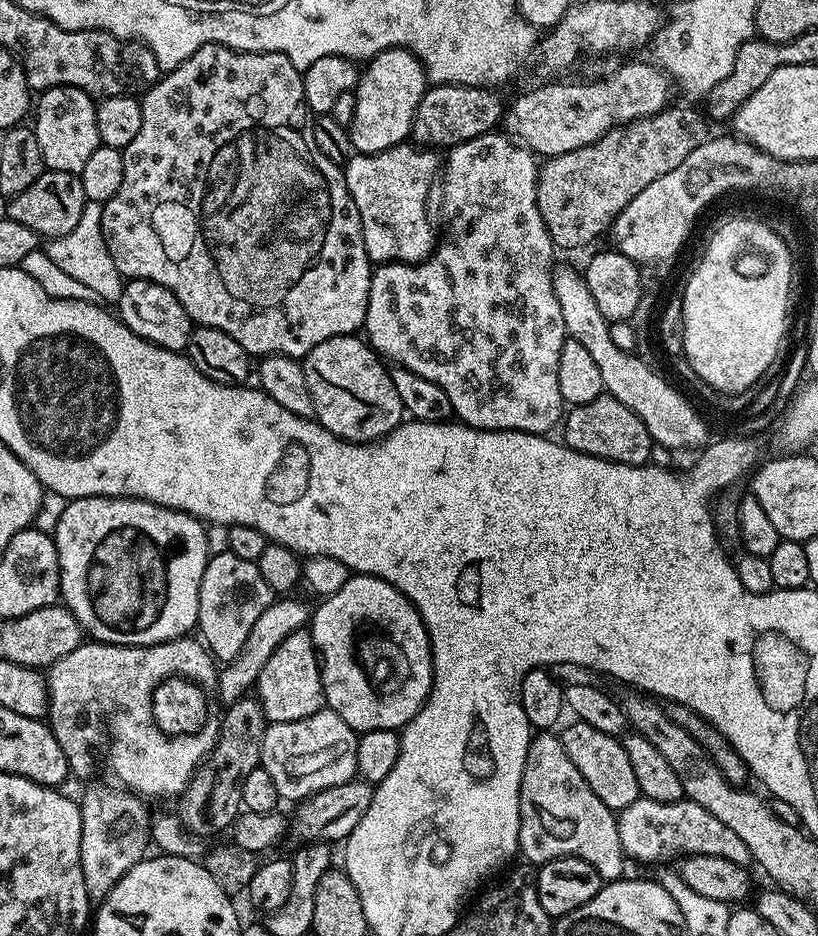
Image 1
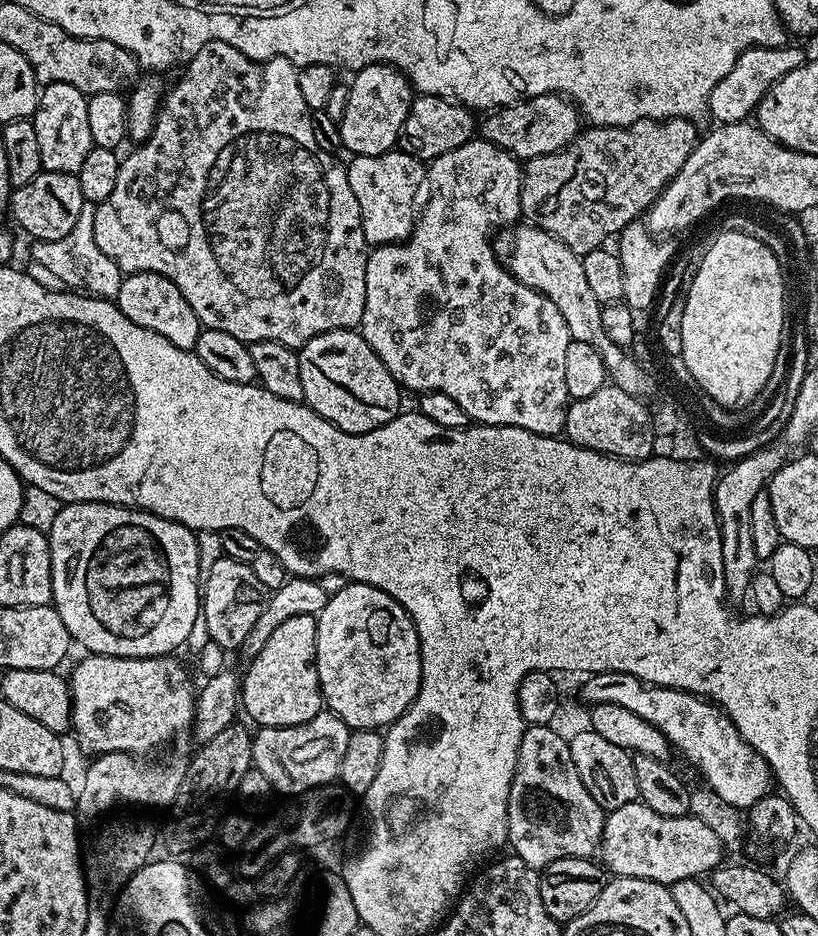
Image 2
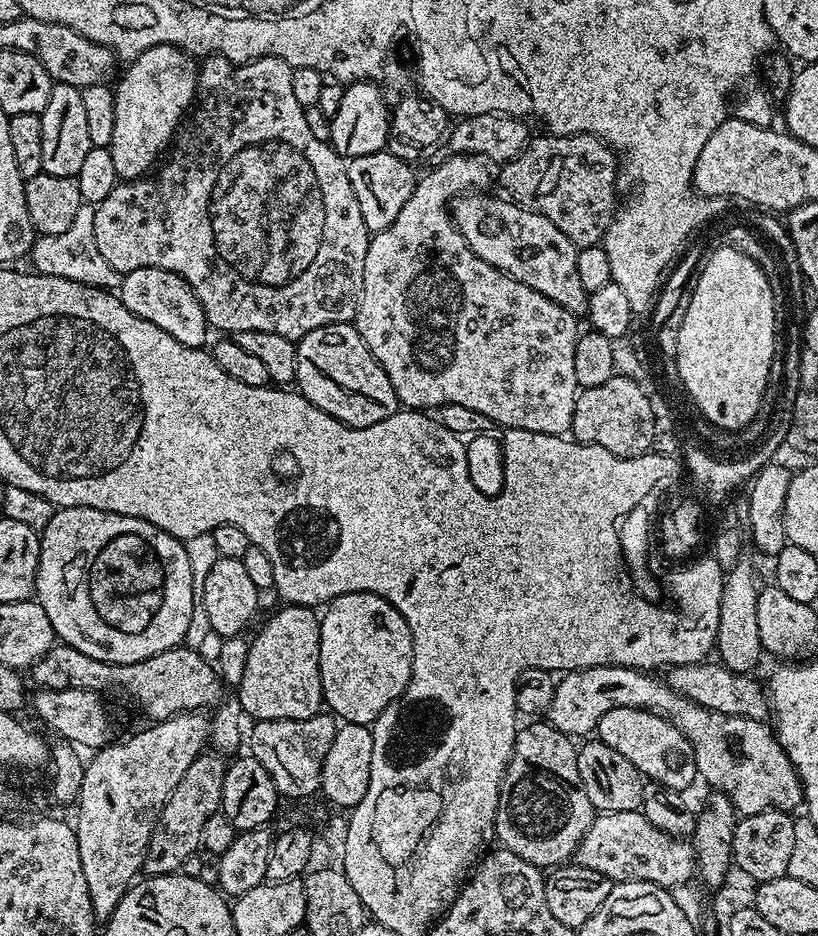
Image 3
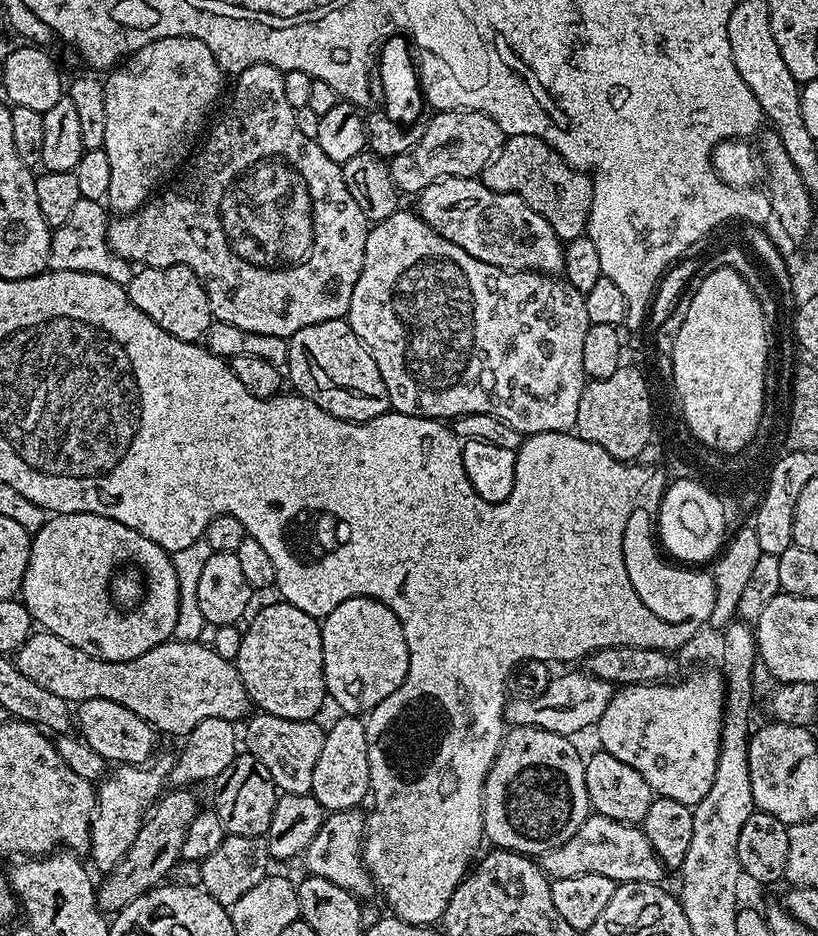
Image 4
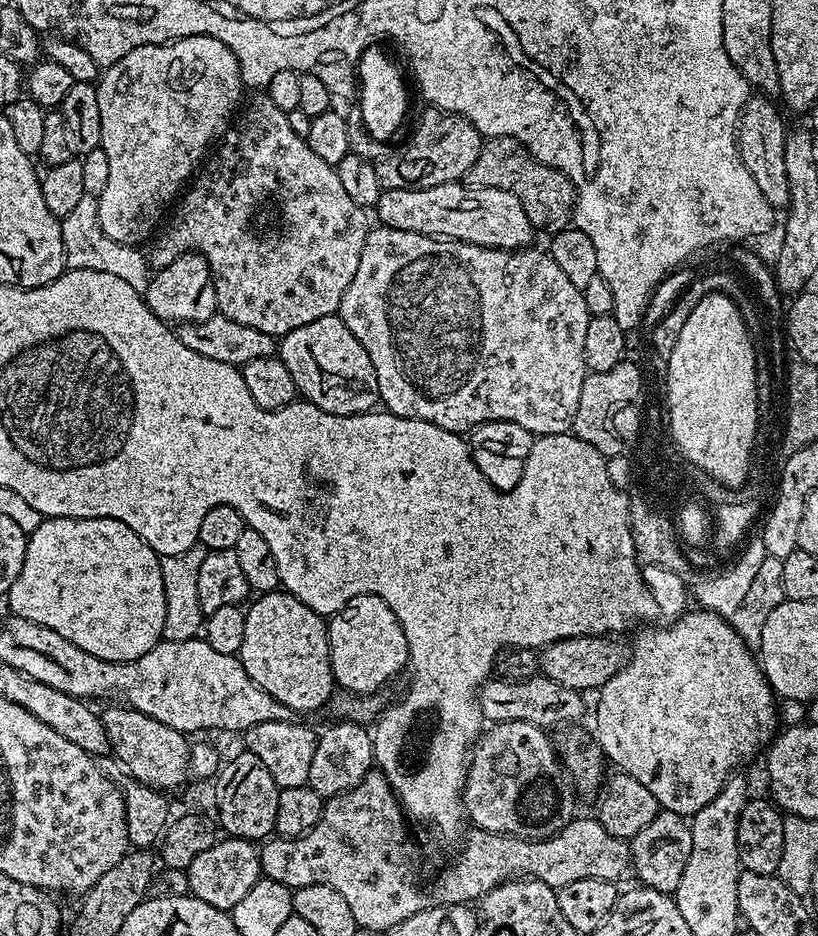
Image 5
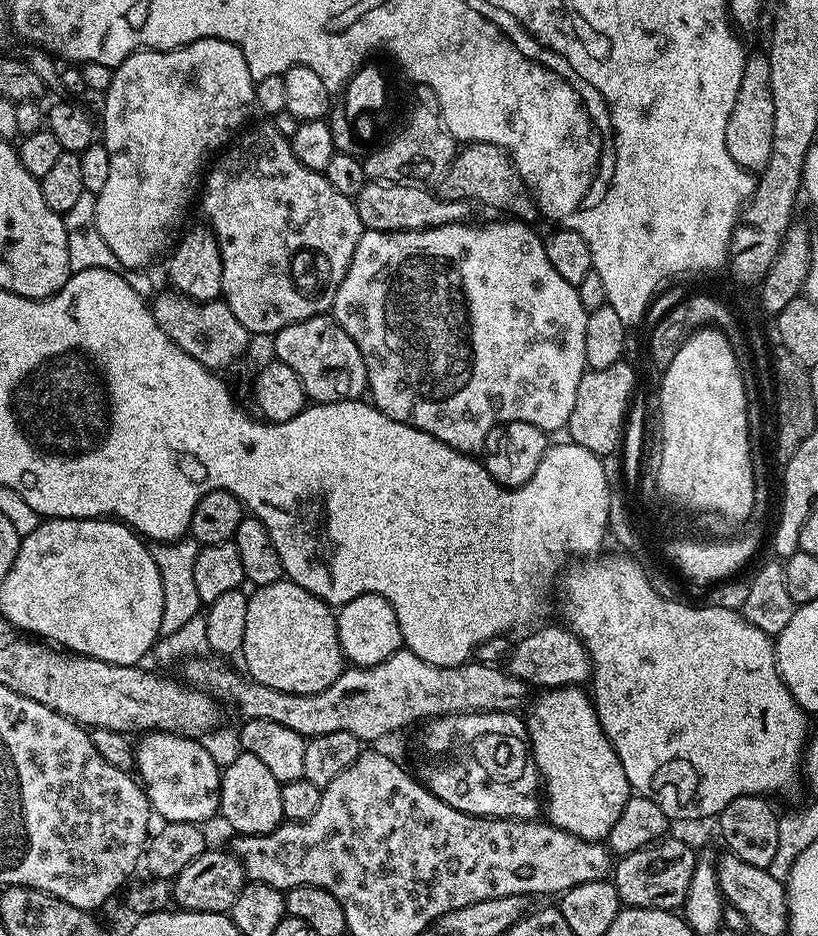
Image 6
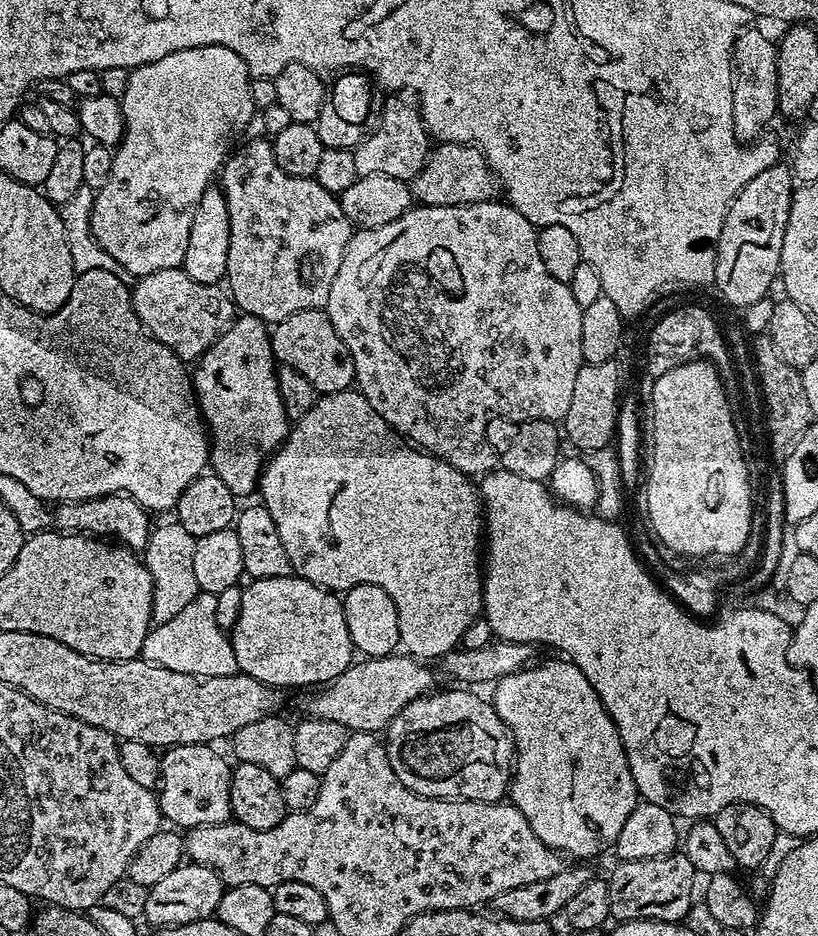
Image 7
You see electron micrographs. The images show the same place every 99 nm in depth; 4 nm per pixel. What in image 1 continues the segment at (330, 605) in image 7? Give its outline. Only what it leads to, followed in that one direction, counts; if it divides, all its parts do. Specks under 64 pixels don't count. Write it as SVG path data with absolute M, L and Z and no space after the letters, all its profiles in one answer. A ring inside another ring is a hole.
M311 631L291 633L278 645L262 667L254 692L265 719L274 724L294 722L320 711L324 704L324 687L320 681L320 661L316 646L312 643Z

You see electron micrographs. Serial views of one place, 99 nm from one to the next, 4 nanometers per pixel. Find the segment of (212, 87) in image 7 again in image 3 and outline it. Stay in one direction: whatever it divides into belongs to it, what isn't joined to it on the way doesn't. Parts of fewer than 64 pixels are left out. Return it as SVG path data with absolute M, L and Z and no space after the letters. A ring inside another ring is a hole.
M159 44L138 54L125 68L124 77L114 84L114 138L107 148L119 179L131 182L141 179L171 145L186 110L196 99L198 64L181 48Z

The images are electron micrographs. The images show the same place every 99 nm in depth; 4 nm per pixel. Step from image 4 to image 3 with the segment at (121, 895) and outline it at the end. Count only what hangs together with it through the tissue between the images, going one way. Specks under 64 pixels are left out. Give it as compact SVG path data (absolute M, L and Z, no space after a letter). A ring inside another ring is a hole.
M201 754L197 760L190 762L190 770L182 774L182 782L174 786L170 798L162 806L160 817L146 846L142 869L145 877L171 876L179 873L183 869L186 858L195 856L201 851L202 825L206 822L206 818L210 818L210 814L220 811L226 767L223 755L208 755Z

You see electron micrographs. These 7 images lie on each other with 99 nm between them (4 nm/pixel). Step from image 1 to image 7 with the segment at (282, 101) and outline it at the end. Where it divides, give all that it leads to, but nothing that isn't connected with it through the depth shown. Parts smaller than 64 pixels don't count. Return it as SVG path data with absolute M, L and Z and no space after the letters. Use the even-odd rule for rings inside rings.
M259 138L252 140L235 149L225 159L219 173L218 186L224 191L226 198L226 210L230 214L230 254L228 255L228 274L226 288L232 297L233 304L245 316L253 316L263 320L271 326L282 322L282 318L290 318L290 314L298 314L298 310L314 310L315 308L327 309L330 298L330 286L334 286L334 277L338 275L338 266L342 266L342 254L346 254L346 246L350 242L354 231L354 225L348 221L346 214L342 214L342 206L339 199L333 193L322 190L314 178L298 178L286 174L276 165L271 139Z

